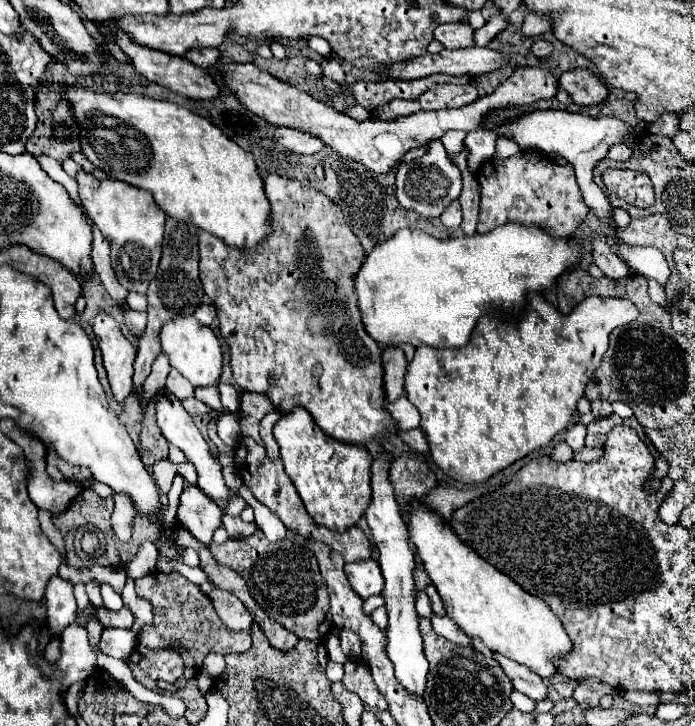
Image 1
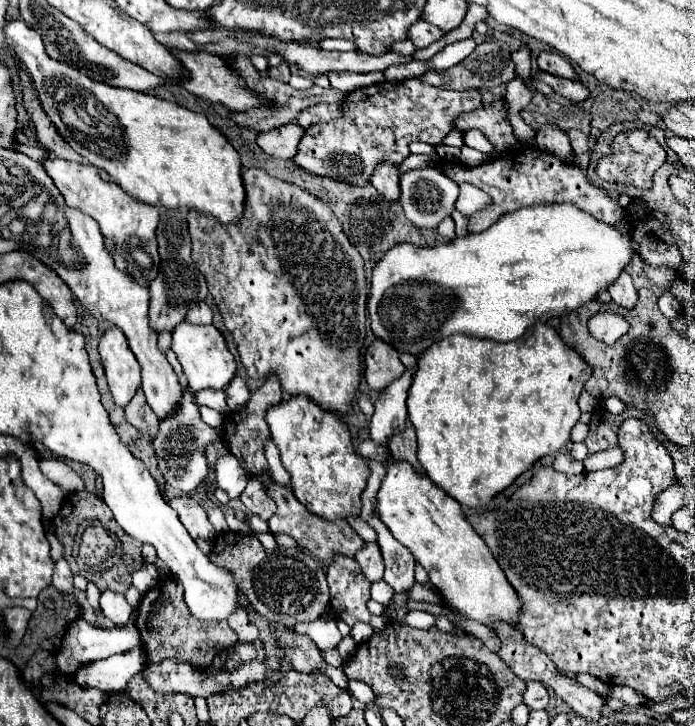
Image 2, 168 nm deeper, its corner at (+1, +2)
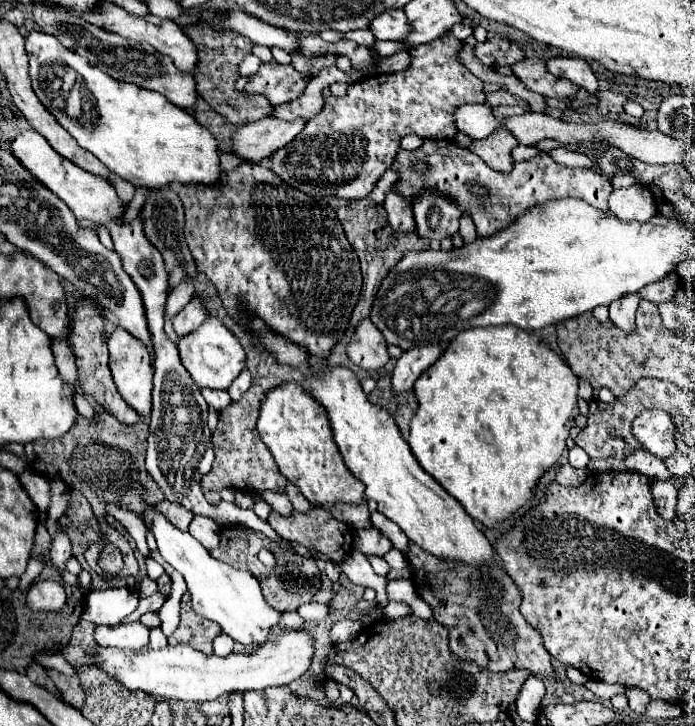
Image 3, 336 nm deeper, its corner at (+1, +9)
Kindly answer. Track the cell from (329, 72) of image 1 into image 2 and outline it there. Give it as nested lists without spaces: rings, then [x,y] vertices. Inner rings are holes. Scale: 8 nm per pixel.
[[[331,72],[329,80],[331,80],[333,88],[343,90],[343,92],[353,92],[357,88],[367,88],[367,86],[385,82],[385,76],[381,72],[365,72],[365,74],[359,74],[359,72]]]

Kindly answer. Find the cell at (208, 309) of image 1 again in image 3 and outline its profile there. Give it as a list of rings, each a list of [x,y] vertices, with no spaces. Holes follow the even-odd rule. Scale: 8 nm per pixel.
[[[193,299],[173,317],[173,329],[175,329],[177,337],[181,339],[181,337],[193,333],[205,319],[207,319],[207,311],[203,309],[199,299]]]

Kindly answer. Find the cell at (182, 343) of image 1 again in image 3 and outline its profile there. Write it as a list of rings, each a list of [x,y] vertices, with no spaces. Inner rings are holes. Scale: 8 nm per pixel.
[[[209,317],[191,335],[181,337],[177,347],[179,347],[183,367],[189,371],[191,379],[195,381],[199,389],[205,389],[205,387],[207,389],[229,389],[229,385],[243,371],[245,359],[247,359],[239,339],[217,317]]]

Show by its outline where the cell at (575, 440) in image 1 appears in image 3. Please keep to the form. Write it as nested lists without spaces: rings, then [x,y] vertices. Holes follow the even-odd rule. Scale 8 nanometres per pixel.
[[[581,447],[569,449],[569,465],[577,467],[577,469],[585,469],[587,463],[589,463],[589,455]]]

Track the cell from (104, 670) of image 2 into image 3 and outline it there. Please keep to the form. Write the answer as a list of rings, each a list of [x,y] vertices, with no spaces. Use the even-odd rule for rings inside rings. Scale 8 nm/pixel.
[[[39,653],[39,655],[35,655],[35,661],[41,663],[45,669],[57,669],[65,675],[77,675],[75,669],[65,661],[65,657],[61,653]]]

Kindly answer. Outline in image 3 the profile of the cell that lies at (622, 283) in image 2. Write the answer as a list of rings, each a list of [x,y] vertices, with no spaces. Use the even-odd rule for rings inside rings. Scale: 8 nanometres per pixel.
[[[625,295],[609,305],[609,319],[625,333],[635,331],[635,311],[639,307],[639,295]]]

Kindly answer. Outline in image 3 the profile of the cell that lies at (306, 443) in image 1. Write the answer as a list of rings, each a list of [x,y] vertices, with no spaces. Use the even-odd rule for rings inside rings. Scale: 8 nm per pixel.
[[[281,383],[279,387],[267,391],[259,419],[257,431],[261,441],[269,447],[281,475],[299,487],[309,503],[315,507],[329,509],[335,503],[353,503],[363,501],[363,481],[359,481],[343,463],[339,449],[333,441],[327,413],[323,407],[297,383]]]

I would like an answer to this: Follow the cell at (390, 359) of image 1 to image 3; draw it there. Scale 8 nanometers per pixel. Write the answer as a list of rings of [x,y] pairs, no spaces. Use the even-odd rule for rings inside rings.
[[[369,317],[359,321],[355,327],[355,333],[347,345],[347,355],[357,367],[367,371],[377,371],[387,365],[387,343],[383,339],[383,333],[377,331]]]

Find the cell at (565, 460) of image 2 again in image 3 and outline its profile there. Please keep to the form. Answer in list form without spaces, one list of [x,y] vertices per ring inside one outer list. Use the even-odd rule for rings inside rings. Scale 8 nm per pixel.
[[[569,463],[567,465],[561,465],[559,469],[557,469],[557,483],[561,483],[561,485],[565,485],[565,487],[577,487],[577,485],[581,485],[583,481],[587,479],[587,471],[583,469],[575,469],[575,467],[571,467]]]

